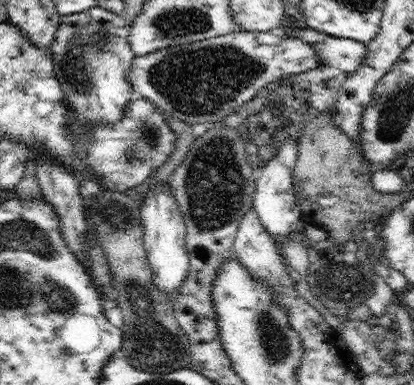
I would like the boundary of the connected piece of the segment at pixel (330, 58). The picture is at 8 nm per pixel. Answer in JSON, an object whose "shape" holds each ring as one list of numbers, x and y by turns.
{"shape":[[309,28,305,31,291,31,289,34,313,46,322,65,340,69,343,73,355,73,367,55,365,43,349,38,335,38]]}

